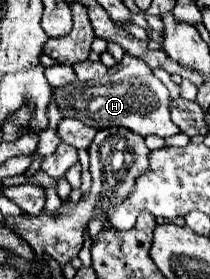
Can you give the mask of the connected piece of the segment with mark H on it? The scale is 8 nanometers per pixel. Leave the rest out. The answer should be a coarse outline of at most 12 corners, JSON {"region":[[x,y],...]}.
{"region":[[129,53],[53,89],[63,117],[171,137],[169,91]]}

